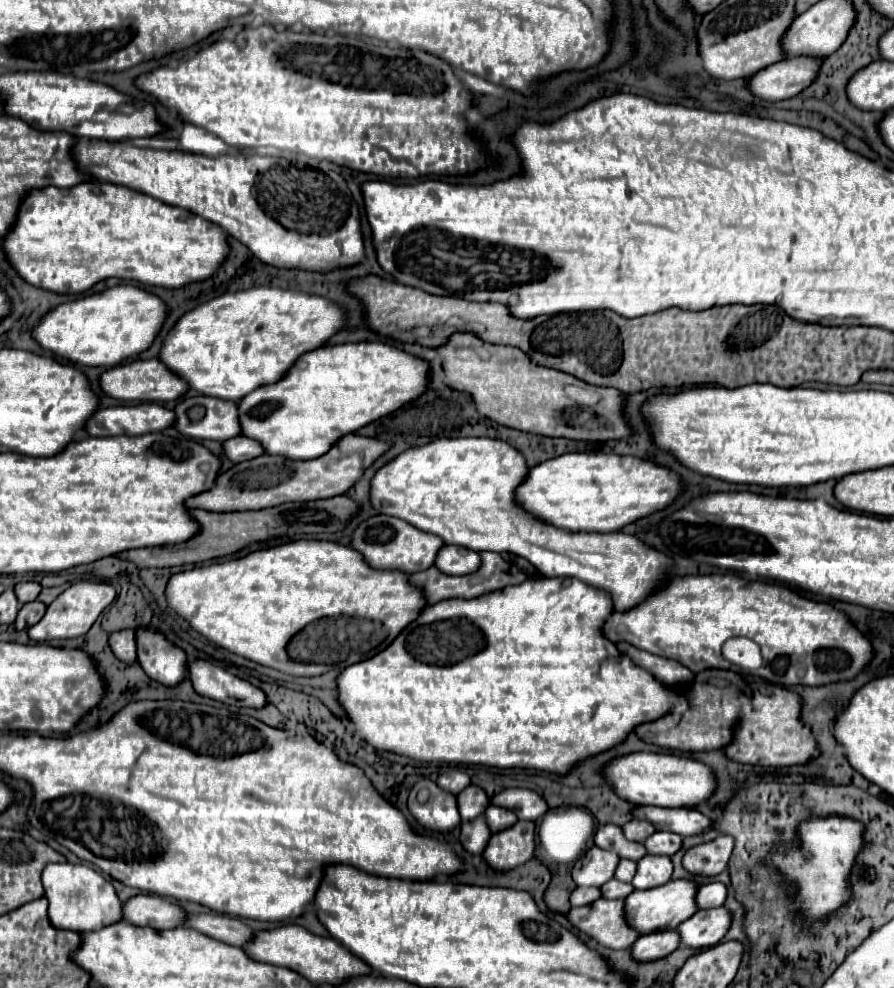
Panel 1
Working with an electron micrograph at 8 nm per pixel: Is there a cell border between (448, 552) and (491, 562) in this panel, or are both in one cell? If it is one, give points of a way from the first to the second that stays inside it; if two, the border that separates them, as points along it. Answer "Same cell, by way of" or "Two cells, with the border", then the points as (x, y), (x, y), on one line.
Two cells, with the border (435, 565), (436, 568), (438, 568), (438, 570), (445, 572), (449, 576), (466, 576), (466, 574), (471, 574), (479, 570), (479, 553)

